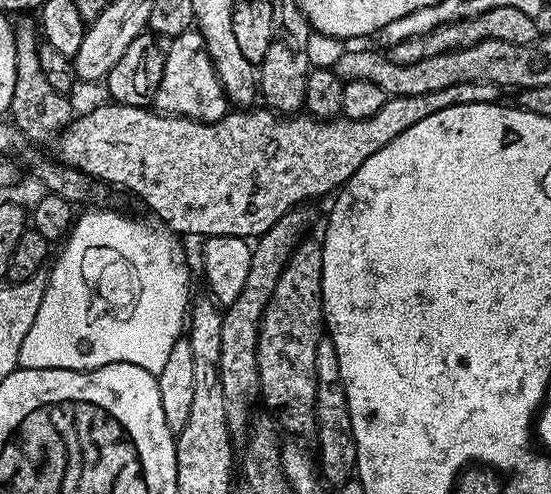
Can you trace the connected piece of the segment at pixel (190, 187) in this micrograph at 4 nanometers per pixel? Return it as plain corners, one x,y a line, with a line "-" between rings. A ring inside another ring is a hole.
461,82
457,86
445,86
445,90
433,90
433,94
392,96
381,110
377,110
377,114
373,114
373,118
318,119
310,114
280,114
266,106
255,106
250,110
228,111
217,122
208,124
204,120
189,120
186,116
168,116
150,107
106,102
84,116
76,115
59,133
57,160
83,172
92,181
104,180
119,188
128,188
164,220
160,221
172,233
180,237
258,238
285,213
300,207
304,203
302,200
330,197
344,187
365,158
377,154
381,146
389,146
397,134
409,130
409,126
417,126
417,122
429,118
429,114
437,114
437,110
458,104
494,104
500,96
501,90
493,82

